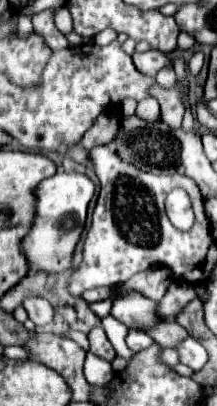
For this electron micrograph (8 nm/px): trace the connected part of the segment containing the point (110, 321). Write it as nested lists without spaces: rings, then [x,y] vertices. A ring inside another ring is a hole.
[[[114,316],[102,318],[102,328],[106,330],[106,334],[108,334],[108,338],[110,338],[116,354],[122,356],[122,358],[126,358],[126,360],[130,360],[132,352],[128,350],[126,342],[124,342],[124,338],[126,338],[126,334],[128,334],[128,328],[126,328],[122,322],[118,322]]]

